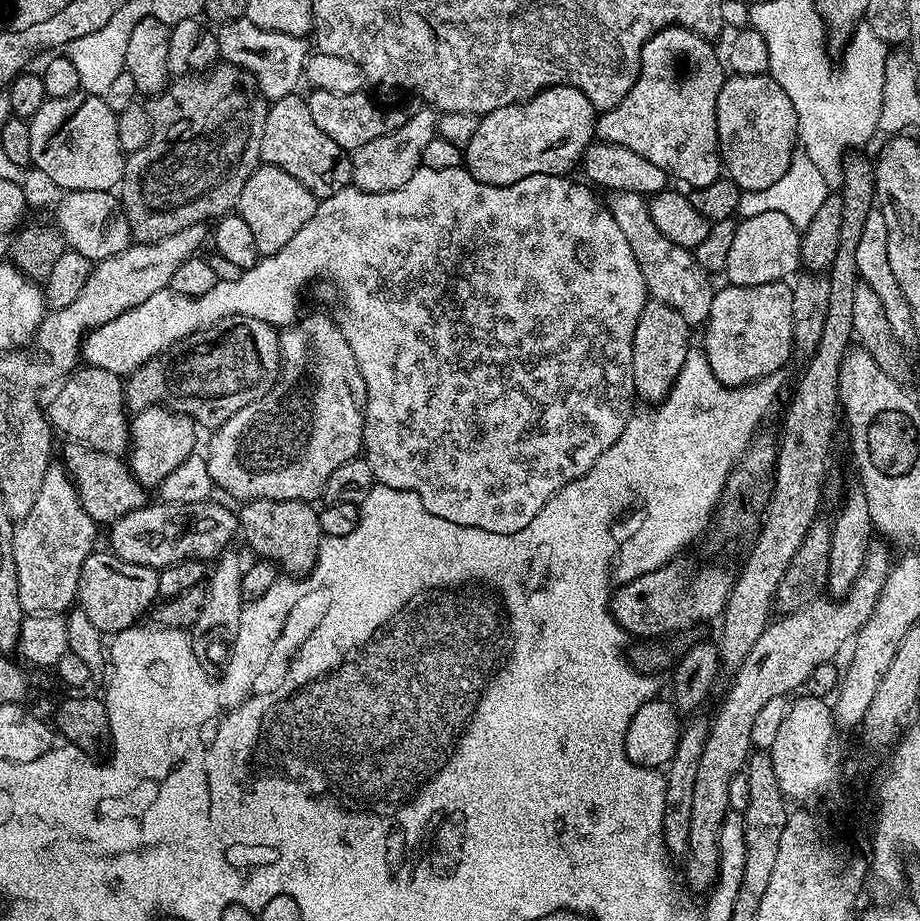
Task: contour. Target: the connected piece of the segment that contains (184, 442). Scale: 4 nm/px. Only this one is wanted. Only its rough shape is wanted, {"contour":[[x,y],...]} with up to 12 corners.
{"contour":[[167,406],[130,420],[126,463],[145,489],[197,451],[196,421]]}

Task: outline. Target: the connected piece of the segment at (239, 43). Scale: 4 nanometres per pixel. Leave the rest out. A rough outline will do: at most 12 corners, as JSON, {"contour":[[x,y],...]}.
{"contour":[[246,18],[215,33],[220,60],[249,72],[265,100],[299,89],[305,37]]}

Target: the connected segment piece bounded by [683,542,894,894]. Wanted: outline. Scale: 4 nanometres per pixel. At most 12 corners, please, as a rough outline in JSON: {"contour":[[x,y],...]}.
{"contour":[[871,545],[847,596],[773,619],[711,717],[684,876],[716,883],[730,778],[754,718],[866,626],[894,560]]}

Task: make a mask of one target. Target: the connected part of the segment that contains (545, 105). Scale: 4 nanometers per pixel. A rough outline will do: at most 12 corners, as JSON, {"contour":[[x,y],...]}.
{"contour":[[571,84],[478,119],[462,149],[478,182],[562,176],[596,136]]}

